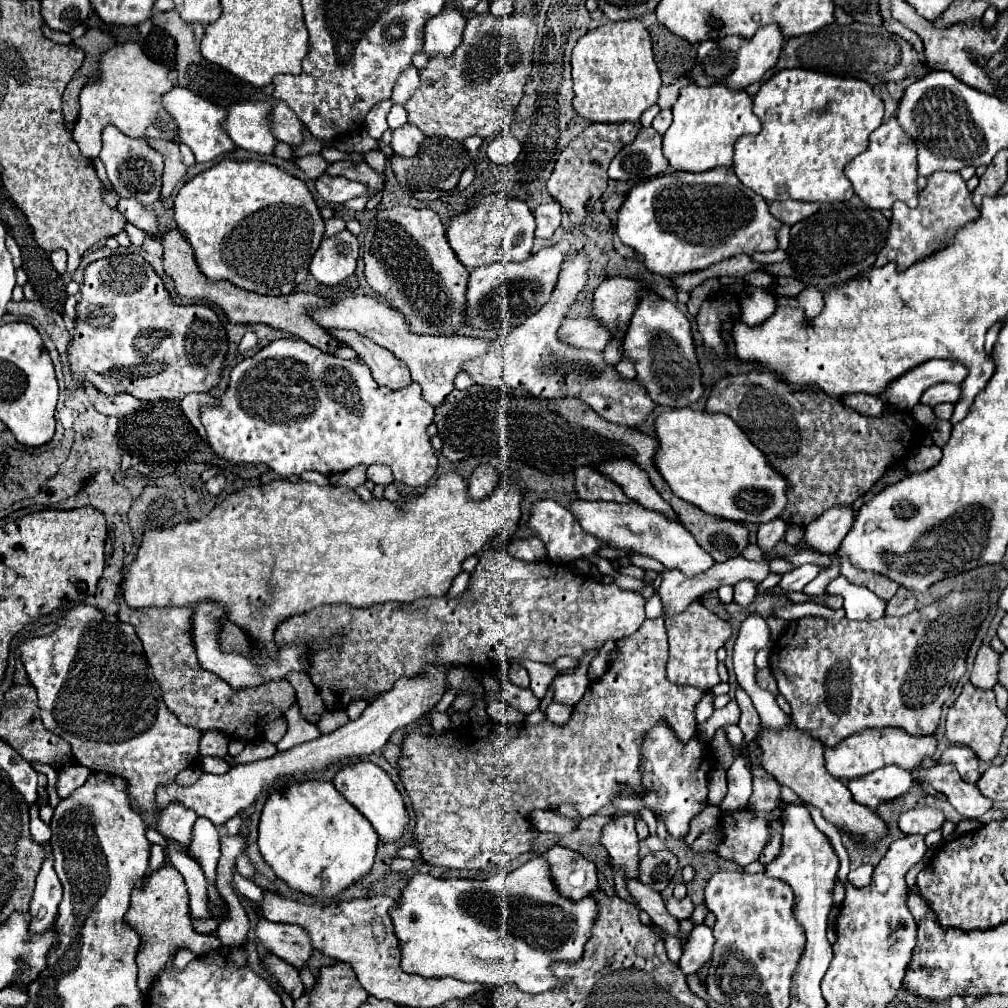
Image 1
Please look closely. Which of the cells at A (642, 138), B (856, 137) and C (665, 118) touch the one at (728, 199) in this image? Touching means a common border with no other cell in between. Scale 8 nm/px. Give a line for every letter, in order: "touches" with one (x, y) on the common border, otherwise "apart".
A: touches (652, 177)
B: touches (748, 186)
C: apart

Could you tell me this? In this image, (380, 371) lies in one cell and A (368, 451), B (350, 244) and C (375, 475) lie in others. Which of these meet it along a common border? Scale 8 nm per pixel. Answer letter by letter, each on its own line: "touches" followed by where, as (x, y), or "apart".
A: touches (376, 380)
B: apart
C: apart

